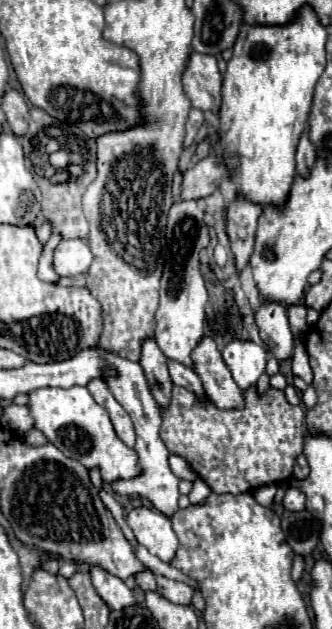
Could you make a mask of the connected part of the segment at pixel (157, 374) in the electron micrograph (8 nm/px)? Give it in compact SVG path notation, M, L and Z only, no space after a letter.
M146 339L142 345L142 359L140 365L144 369L148 387L156 399L156 403L166 409L172 397L172 379L168 373L168 365L166 365L166 357L160 351L160 347L156 347L154 339Z

